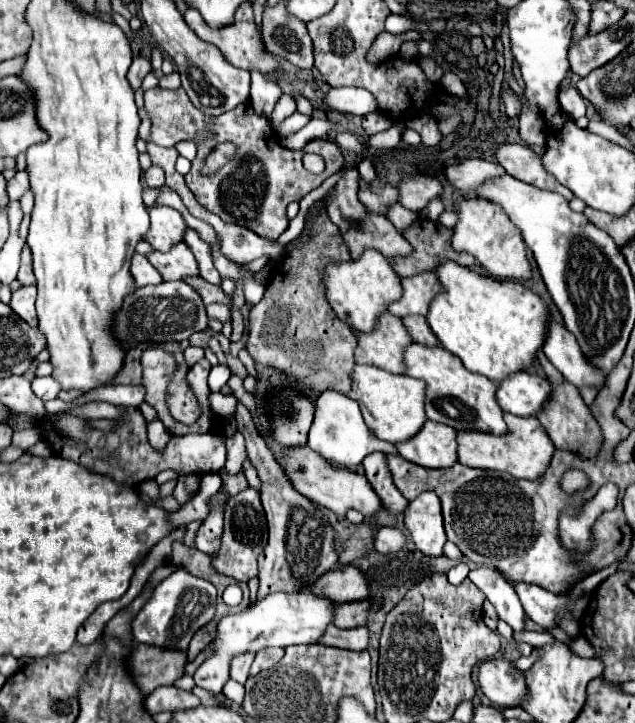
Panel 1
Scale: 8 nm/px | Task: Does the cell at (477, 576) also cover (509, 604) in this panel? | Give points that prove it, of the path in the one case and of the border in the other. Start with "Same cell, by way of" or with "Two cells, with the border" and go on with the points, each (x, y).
Same cell, by way of (498, 593), (509, 600)

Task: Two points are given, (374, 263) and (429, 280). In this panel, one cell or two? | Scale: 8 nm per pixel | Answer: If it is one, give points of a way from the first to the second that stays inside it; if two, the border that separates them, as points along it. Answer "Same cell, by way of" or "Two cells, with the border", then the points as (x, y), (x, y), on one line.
Two cells, with the border (387, 312), (388, 307), (392, 303), (394, 303), (394, 301), (398, 301), (398, 299), (402, 298), (403, 287), (401, 284), (401, 278)

